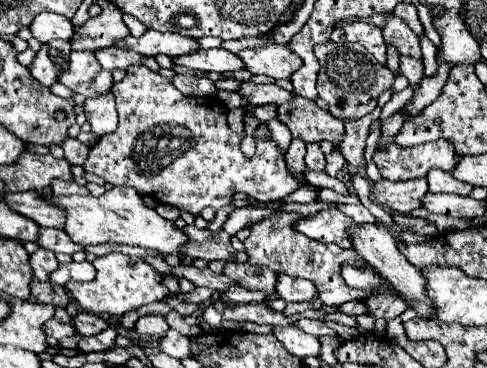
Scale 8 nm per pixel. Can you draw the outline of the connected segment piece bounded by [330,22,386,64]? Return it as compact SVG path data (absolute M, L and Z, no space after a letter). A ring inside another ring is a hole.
M354 22L342 28L336 28L330 36L334 42L358 42L362 44L380 64L386 64L386 42L382 38L382 30L374 24Z

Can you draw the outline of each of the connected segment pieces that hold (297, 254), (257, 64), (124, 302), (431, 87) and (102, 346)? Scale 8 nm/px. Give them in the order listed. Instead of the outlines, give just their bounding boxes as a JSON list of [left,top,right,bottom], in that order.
[[244,212,370,304],[238,44,302,78],[66,254,170,314],[406,62,450,116],[78,328,116,352]]

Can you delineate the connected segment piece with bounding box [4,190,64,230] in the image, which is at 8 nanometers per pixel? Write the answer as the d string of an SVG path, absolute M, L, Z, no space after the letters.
M28 190L28 192L8 192L4 196L8 206L26 218L32 218L36 224L44 228L64 228L64 212L56 208L56 204L42 198L42 194Z

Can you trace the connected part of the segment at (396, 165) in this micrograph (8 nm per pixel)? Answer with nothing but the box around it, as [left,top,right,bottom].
[372,140,458,180]

